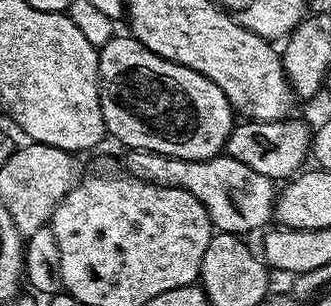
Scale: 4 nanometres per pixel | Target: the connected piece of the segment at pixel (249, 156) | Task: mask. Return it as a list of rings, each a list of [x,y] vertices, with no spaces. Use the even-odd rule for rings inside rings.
[[[295,117],[277,122],[257,122],[244,120],[238,122],[226,141],[224,152],[231,158],[241,161],[249,169],[273,181],[292,178],[303,166],[305,157],[308,158],[313,138],[312,128]]]

